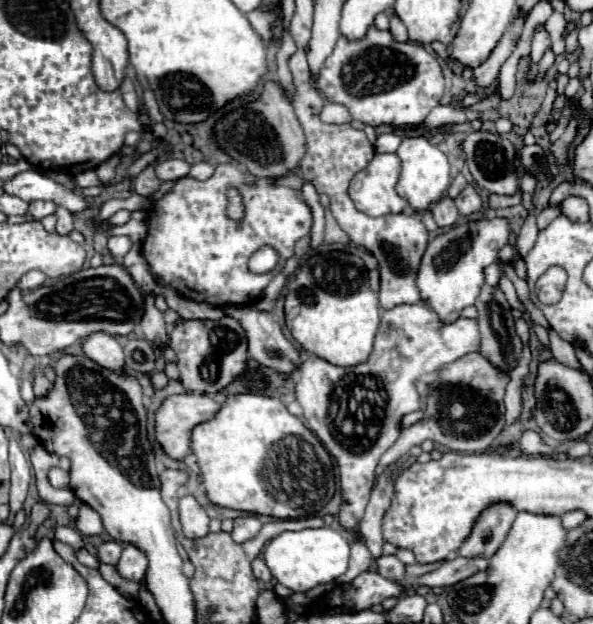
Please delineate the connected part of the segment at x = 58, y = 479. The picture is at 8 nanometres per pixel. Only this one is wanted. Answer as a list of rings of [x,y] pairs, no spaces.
[[[58,467],[52,469],[48,473],[48,479],[54,487],[68,487],[68,471],[64,471],[64,469],[58,469]]]

